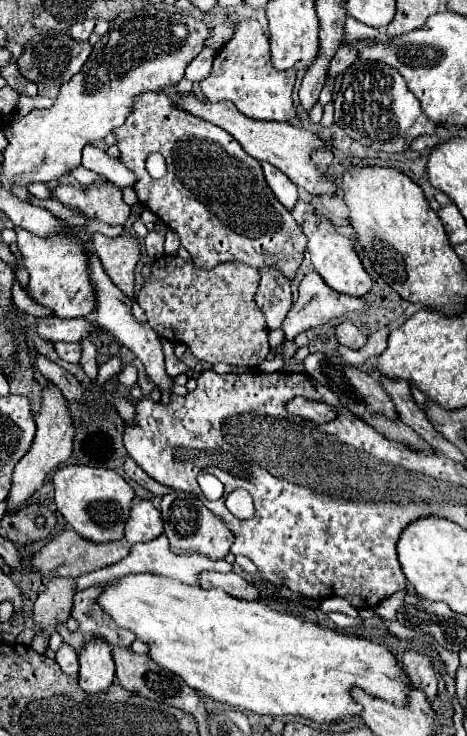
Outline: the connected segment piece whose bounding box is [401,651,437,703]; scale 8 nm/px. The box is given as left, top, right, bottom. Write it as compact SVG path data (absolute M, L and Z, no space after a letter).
M407 651L401 661L403 661L403 669L405 669L411 685L425 691L429 703L433 703L433 699L437 695L437 675L431 667L431 657L415 653L415 651Z

